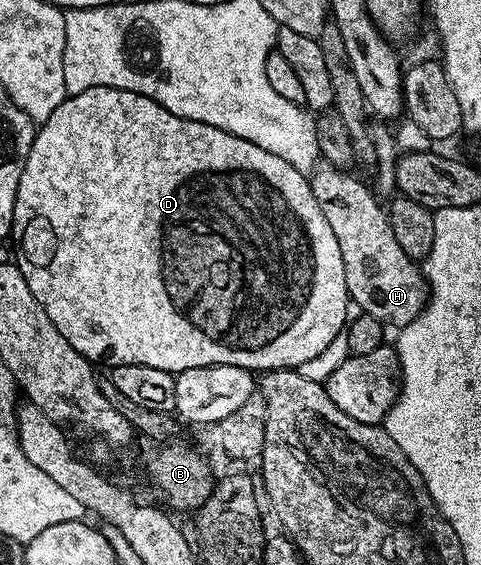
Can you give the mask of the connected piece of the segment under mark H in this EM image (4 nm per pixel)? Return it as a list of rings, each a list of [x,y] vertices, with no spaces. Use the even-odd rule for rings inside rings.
[[[330,165],[316,166],[309,182],[333,237],[341,245],[345,265],[345,285],[352,304],[379,323],[402,329],[420,315],[429,302],[427,280],[420,264],[410,259],[397,245],[388,212],[378,203],[376,192],[346,170]],[[376,199],[376,200],[375,200]]]

